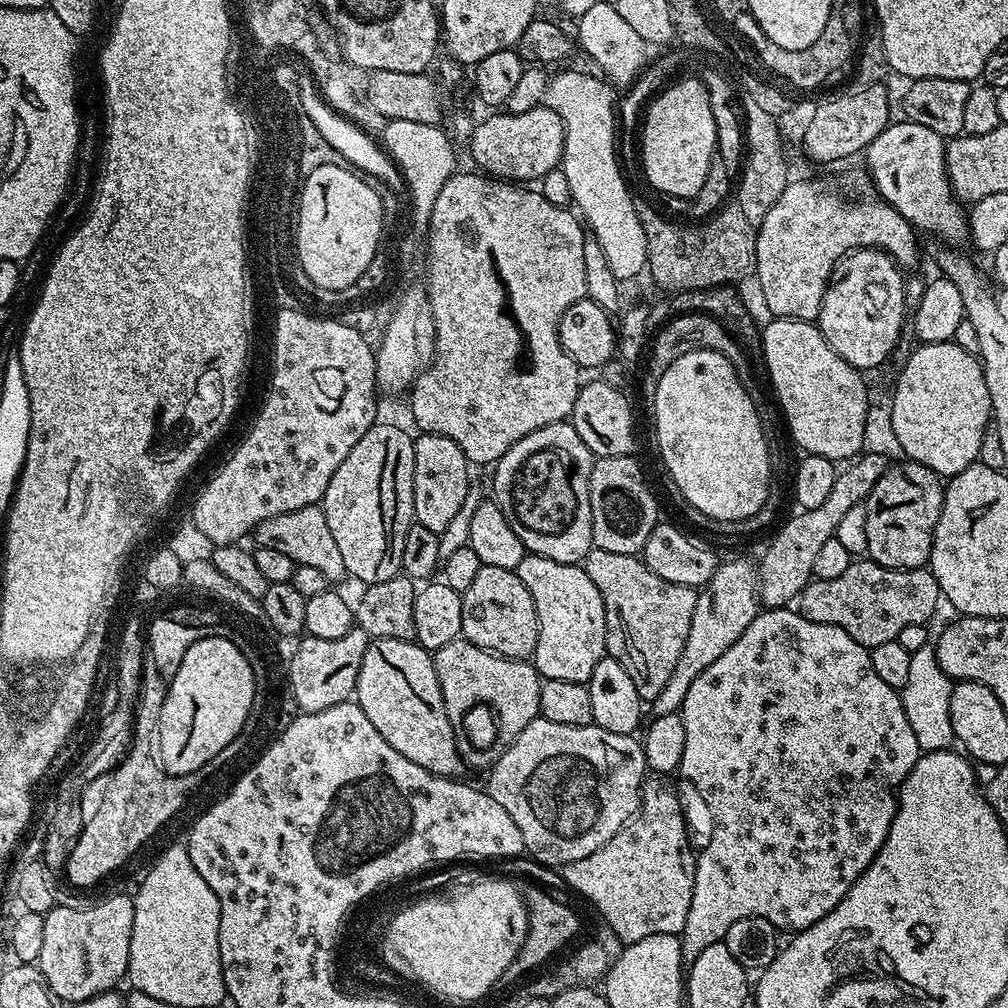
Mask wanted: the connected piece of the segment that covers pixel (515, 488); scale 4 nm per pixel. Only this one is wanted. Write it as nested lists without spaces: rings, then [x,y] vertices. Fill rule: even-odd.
[[[571,422],[542,426],[534,434],[526,434],[501,460],[496,461],[492,476],[494,503],[506,514],[510,530],[518,534],[525,553],[550,558],[563,564],[580,564],[588,557],[592,548],[592,515],[590,514],[590,470],[594,457],[592,452],[578,438]]]

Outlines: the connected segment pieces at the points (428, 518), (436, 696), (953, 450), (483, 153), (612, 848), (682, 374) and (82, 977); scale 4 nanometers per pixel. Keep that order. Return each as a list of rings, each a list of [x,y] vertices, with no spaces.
[[[433,432],[417,435],[414,440],[414,506],[412,514],[415,523],[426,526],[426,530],[441,533],[454,522],[458,510],[462,510],[462,502],[466,502],[466,494],[470,487],[468,481],[470,465],[466,454],[454,442],[445,436]]]
[[[382,638],[369,642],[366,654],[362,654],[362,666],[358,670],[354,700],[360,705],[362,714],[370,718],[378,734],[382,734],[382,738],[386,738],[386,742],[390,742],[390,746],[394,746],[394,750],[402,754],[402,758],[418,762],[422,770],[430,770],[436,776],[456,778],[461,775],[460,771],[465,771],[466,765],[456,748],[456,735],[446,714],[446,702],[438,682],[436,662],[429,649],[413,641],[398,638]]]
[[[954,342],[920,344],[908,354],[908,361],[899,369],[896,393],[892,396],[892,432],[907,459],[926,466],[941,478],[957,476],[964,468],[977,463],[982,434],[993,419],[990,393],[987,390],[984,366],[962,346]]]
[[[541,104],[528,111],[494,112],[473,127],[468,140],[470,154],[483,173],[509,182],[538,182],[561,165],[564,156],[564,120]]]
[[[648,778],[644,781],[640,808],[636,815],[606,842],[594,854],[578,858],[578,862],[565,864],[562,869],[564,880],[584,900],[596,907],[598,915],[610,931],[618,936],[625,945],[650,938],[654,934],[677,935],[684,931],[686,914],[690,910],[690,898],[694,894],[694,874],[696,873],[697,853],[692,852],[688,841],[688,828],[684,825],[684,816],[680,813],[680,800],[668,788],[658,781]]]
[[[699,348],[670,362],[654,387],[656,397],[652,400],[652,408],[656,411],[656,444],[669,478],[684,495],[683,503],[715,520],[741,520],[756,514],[766,502],[772,476],[772,464],[768,461],[770,443],[763,436],[758,413],[734,366],[730,366],[720,352]]]
[[[108,896],[92,909],[70,910],[60,906],[44,913],[40,973],[59,1000],[74,1006],[94,998],[99,992],[111,992],[128,974],[131,931],[134,928],[133,897]]]

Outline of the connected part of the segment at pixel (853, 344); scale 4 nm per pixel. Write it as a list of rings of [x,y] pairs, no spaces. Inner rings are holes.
[[[858,248],[836,265],[822,298],[818,327],[838,358],[857,370],[876,368],[887,361],[901,343],[900,327],[906,324],[905,279],[905,273],[892,263],[888,253],[878,248]]]

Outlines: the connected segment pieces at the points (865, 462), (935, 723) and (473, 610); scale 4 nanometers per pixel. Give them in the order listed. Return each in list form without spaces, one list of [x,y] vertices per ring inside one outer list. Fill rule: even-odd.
[[[867,452],[837,471],[834,487],[822,506],[797,511],[797,516],[790,517],[780,529],[775,529],[776,541],[765,550],[764,561],[758,564],[758,595],[765,609],[791,605],[799,597],[801,590],[813,579],[814,558],[818,550],[835,537],[838,521],[850,511],[850,506],[858,506],[868,499],[870,490],[874,490],[874,482],[878,482],[888,469],[889,457],[880,452]]]
[[[935,647],[919,648],[911,654],[910,675],[906,677],[906,686],[900,692],[900,701],[906,710],[906,722],[910,722],[914,738],[918,738],[921,753],[951,749],[954,744],[954,726],[950,726],[953,681],[948,679],[942,666],[938,666]]]
[[[481,564],[470,590],[462,593],[460,601],[460,636],[463,639],[469,640],[482,650],[511,660],[528,660],[535,653],[538,642],[538,614],[534,598],[530,598],[530,590],[526,590],[513,569]]]

